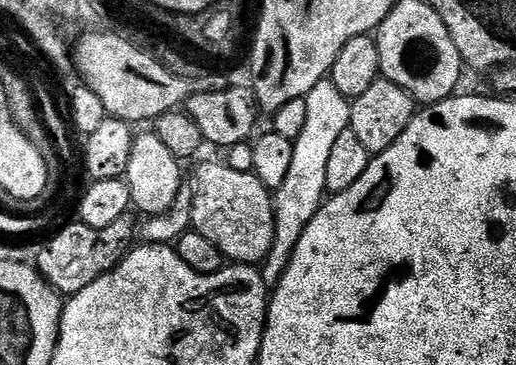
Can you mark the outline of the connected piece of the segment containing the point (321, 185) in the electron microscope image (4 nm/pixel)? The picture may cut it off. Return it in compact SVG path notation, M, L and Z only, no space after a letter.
M329 80L316 84L306 94L308 104L308 117L304 123L304 132L294 139L292 164L288 168L288 177L278 190L273 191L274 199L274 239L272 248L268 252L265 262L261 263L262 279L268 288L273 288L284 276L288 264L292 264L292 252L296 252L296 244L300 244L300 236L304 236L304 228L312 224L316 212L322 207L328 191L328 159L332 147L340 132L350 129L351 99L346 98Z

